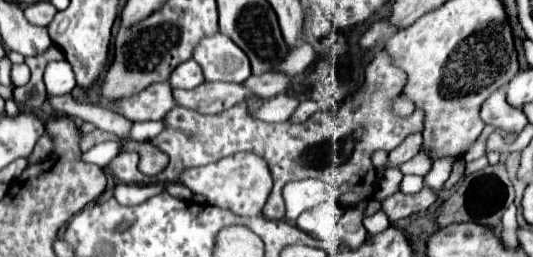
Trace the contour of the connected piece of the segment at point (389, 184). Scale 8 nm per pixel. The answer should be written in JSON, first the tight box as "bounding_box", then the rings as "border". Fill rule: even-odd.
{"bounding_box":[374,169,404,201],"border":[[[386,169],[386,171],[384,171],[384,177],[382,177],[380,183],[378,183],[378,191],[376,191],[374,199],[376,199],[376,201],[382,201],[384,197],[396,193],[402,177],[404,177],[404,175],[400,173],[400,169]]]}

